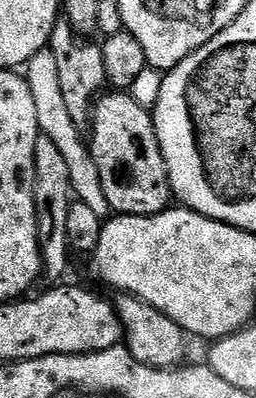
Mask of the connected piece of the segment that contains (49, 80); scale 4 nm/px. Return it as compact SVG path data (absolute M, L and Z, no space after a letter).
M48 49L36 51L24 68L23 74L29 82L31 97L35 97L35 117L37 130L59 148L63 153L63 161L67 161L67 173L71 177L73 195L80 202L91 205L95 213L104 216L110 210L107 193L103 193L103 181L99 181L99 168L95 165L95 157L89 152L86 140L81 139L81 129L73 118L67 113L67 101L63 101L63 89L59 86L59 69L55 66L55 53Z

